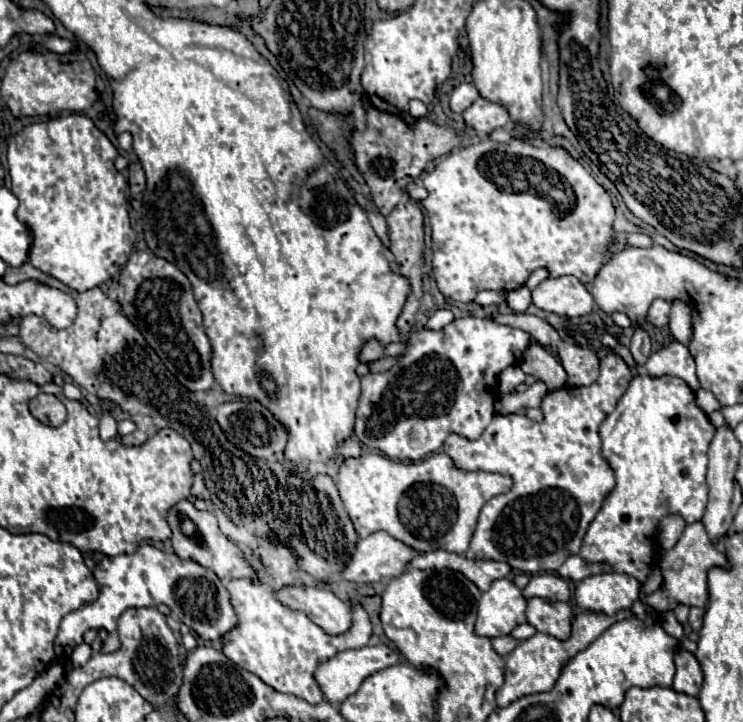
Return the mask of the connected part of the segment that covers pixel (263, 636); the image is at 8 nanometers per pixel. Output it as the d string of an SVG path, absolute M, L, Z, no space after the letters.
M280 538L277 542L258 547L256 552L265 566L265 573L261 573L259 583L251 583L249 579L235 579L225 583L237 615L237 625L221 637L221 649L231 661L259 675L273 689L297 695L301 699L307 699L309 703L321 703L323 693L313 679L313 671L319 663L327 661L337 651L358 649L369 643L371 621L367 617L367 611L362 606L353 604L350 606L353 618L351 628L344 634L327 635L319 625L311 623L307 615L283 607L273 597L273 589L279 589L287 583L301 583L301 571L291 547L287 547L287 541Z

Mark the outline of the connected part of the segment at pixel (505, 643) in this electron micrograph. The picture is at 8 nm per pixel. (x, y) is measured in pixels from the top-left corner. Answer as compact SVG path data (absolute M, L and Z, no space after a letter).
M505 635L505 637L495 637L495 639L491 639L491 643L493 643L493 649L495 649L501 657L507 657L507 655L517 647L519 641L515 641L511 635Z

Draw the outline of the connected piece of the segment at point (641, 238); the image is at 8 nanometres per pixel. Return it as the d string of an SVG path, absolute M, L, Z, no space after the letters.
M629 233L627 235L627 245L631 247L651 247L653 241L649 235L641 235L641 233Z

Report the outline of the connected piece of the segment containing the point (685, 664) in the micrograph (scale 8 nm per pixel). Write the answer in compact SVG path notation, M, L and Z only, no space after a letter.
M679 649L675 653L675 677L673 677L673 689L679 693L687 693L687 695L697 695L699 687L703 683L703 673L701 667L695 659L693 653Z

